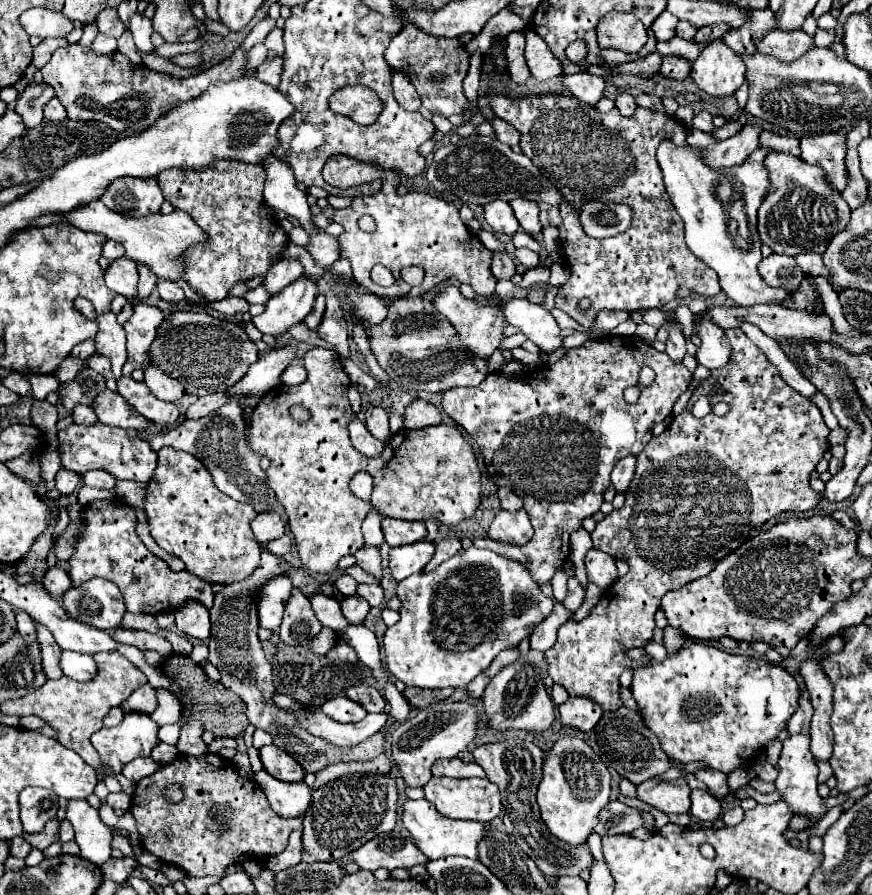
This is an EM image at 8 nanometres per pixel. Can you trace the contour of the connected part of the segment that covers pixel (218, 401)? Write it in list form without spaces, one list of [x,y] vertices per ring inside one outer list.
[[[208,394],[208,396],[202,396],[198,398],[194,404],[190,404],[190,408],[184,412],[184,418],[202,418],[206,416],[208,412],[214,412],[218,410],[224,402],[228,402],[230,398],[226,394]]]

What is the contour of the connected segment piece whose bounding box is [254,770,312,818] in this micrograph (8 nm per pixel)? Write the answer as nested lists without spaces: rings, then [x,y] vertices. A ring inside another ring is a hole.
[[[266,770],[254,774],[254,782],[266,794],[270,808],[282,818],[298,818],[306,812],[312,800],[312,788],[304,782],[280,782]]]

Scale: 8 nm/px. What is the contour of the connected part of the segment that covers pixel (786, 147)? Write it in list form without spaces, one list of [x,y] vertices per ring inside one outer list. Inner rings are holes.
[[[762,130],[760,134],[760,148],[776,150],[776,152],[788,152],[792,156],[800,156],[800,142],[794,136],[778,136],[774,132]]]

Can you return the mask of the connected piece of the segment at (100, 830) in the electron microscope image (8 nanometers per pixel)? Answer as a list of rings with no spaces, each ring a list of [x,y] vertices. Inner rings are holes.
[[[68,800],[66,818],[74,828],[74,840],[80,846],[80,856],[100,866],[112,852],[112,830],[100,820],[98,810],[86,800]]]

